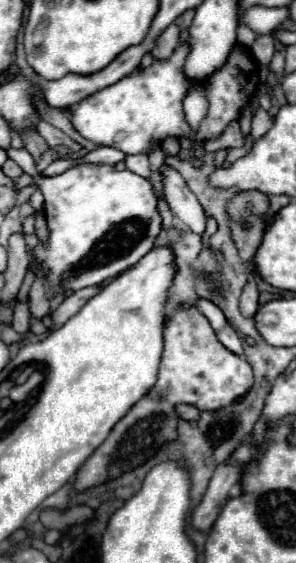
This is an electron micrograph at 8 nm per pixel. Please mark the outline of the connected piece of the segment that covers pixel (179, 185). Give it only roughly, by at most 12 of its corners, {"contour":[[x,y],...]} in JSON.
{"contour":[[160,168],[164,198],[192,232],[204,234],[206,216],[186,180]]}

